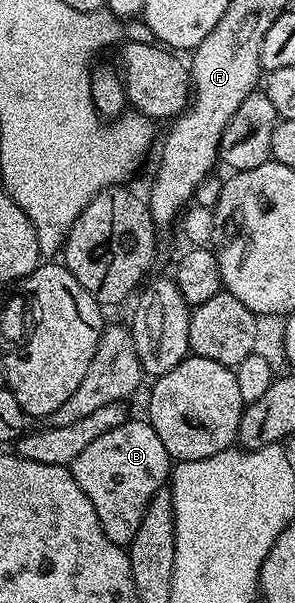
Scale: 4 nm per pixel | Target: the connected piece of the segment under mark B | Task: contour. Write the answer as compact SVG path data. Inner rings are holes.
M129 419L122 427L114 427L114 431L106 431L106 435L98 435L78 459L70 466L78 487L94 503L94 511L98 511L98 523L102 523L102 531L106 531L106 539L115 545L129 546L134 535L138 535L138 527L142 524L142 515L146 515L146 507L150 499L159 489L165 488L174 462L169 457L166 447L162 447L162 439L158 439L158 431L149 425L147 420Z

